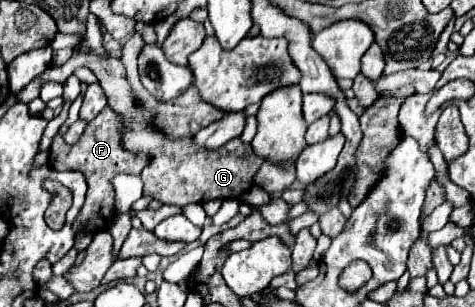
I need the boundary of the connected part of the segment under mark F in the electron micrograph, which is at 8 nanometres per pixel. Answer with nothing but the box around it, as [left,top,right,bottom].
[50,107,150,233]

